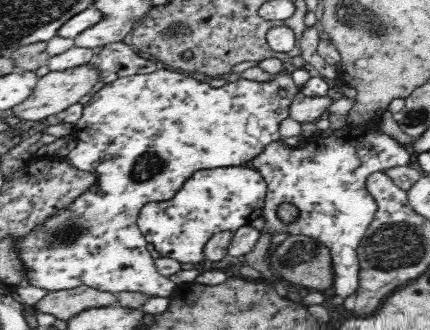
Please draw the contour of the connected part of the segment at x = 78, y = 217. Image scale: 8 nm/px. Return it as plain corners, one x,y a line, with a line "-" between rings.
157,69
152,73
144,75
129,75
123,78
116,78
92,94
90,101
83,105
82,115
75,121
75,128
72,135
76,139
76,147
67,155
70,158
70,165
82,171
96,174
98,181
90,187
84,195
74,199
70,207
54,215
50,221
46,221
41,227
36,227
30,235
18,241
18,249
23,259
22,264
29,275
30,285
44,287
50,292
58,290
74,289
78,286
88,286
98,291
110,293
120,293
120,291
130,291
130,293
143,293
148,297
168,297
175,289
175,284
166,276
158,273
155,267
155,260
146,248
147,241
137,226
139,211
150,202
163,202
172,199
181,190
182,184
195,171
213,170
215,167
238,167
246,165
255,155
261,152
264,146
268,146
274,140
280,139
280,125
290,117
290,105
299,93
296,82
292,78
292,72
276,72
271,74
268,81
250,81
249,79
239,78
237,81
229,82
220,88
212,88
210,84
200,82
198,77
186,77
185,74
171,72
166,69

